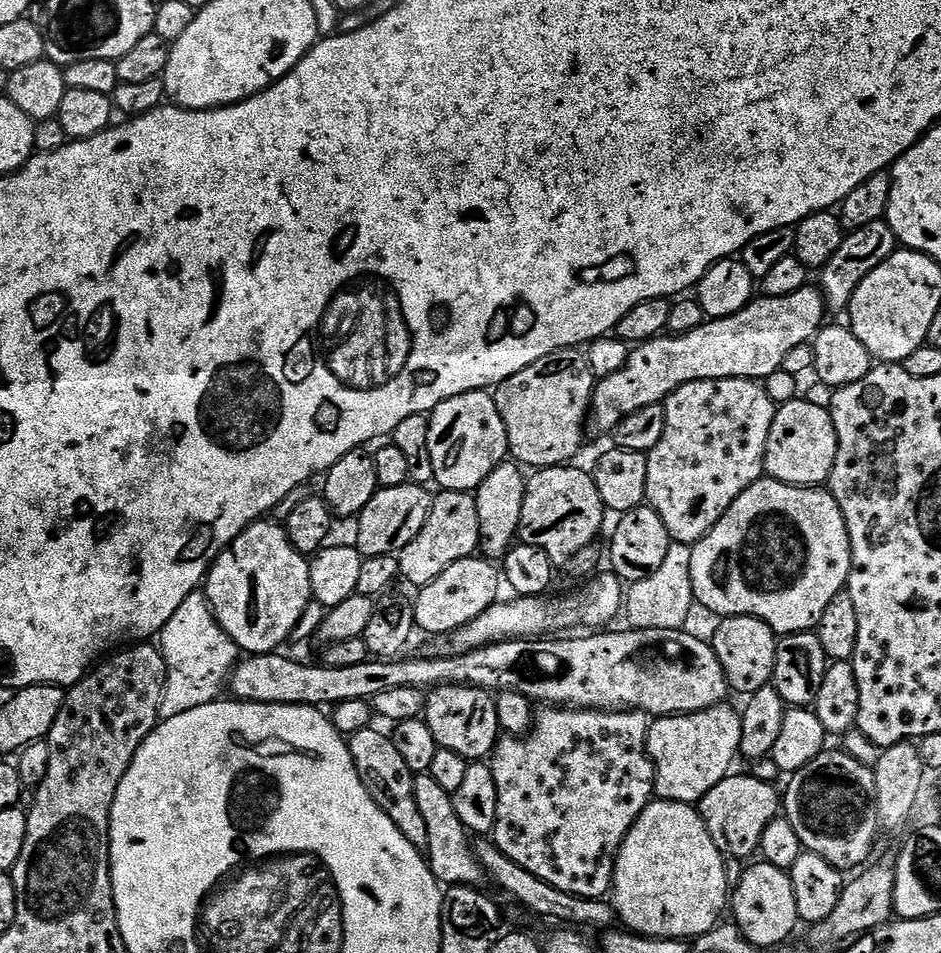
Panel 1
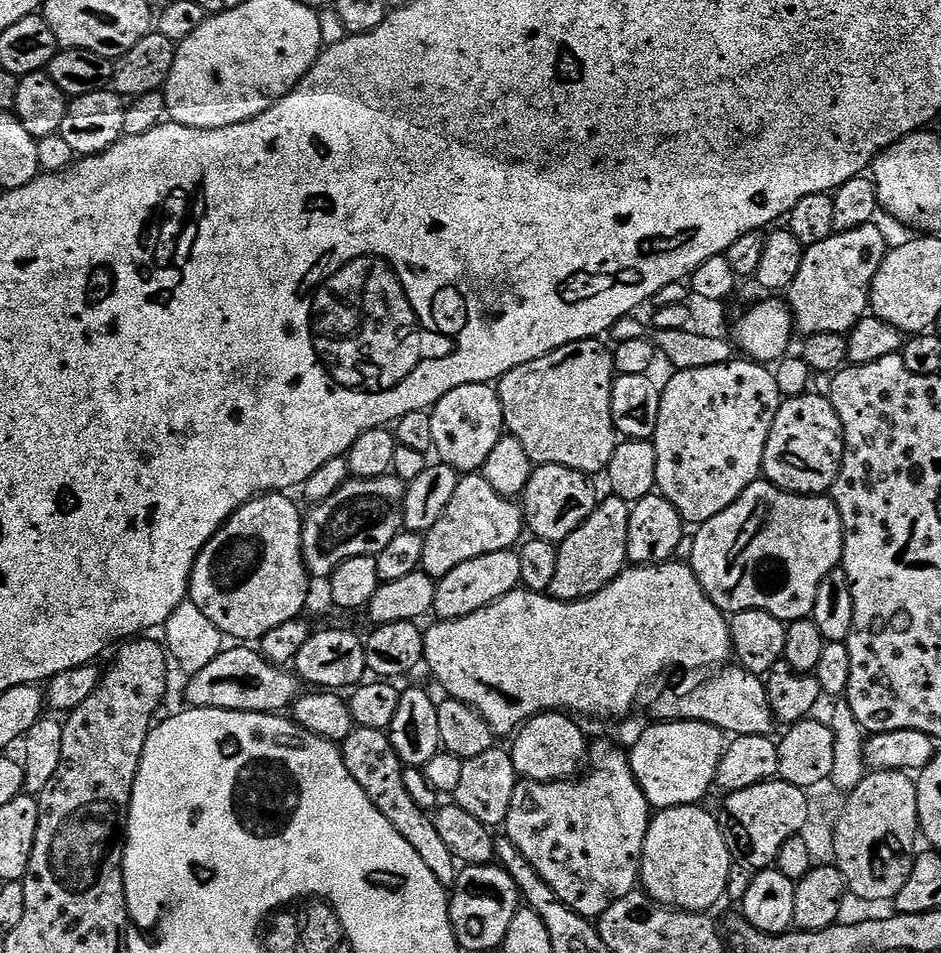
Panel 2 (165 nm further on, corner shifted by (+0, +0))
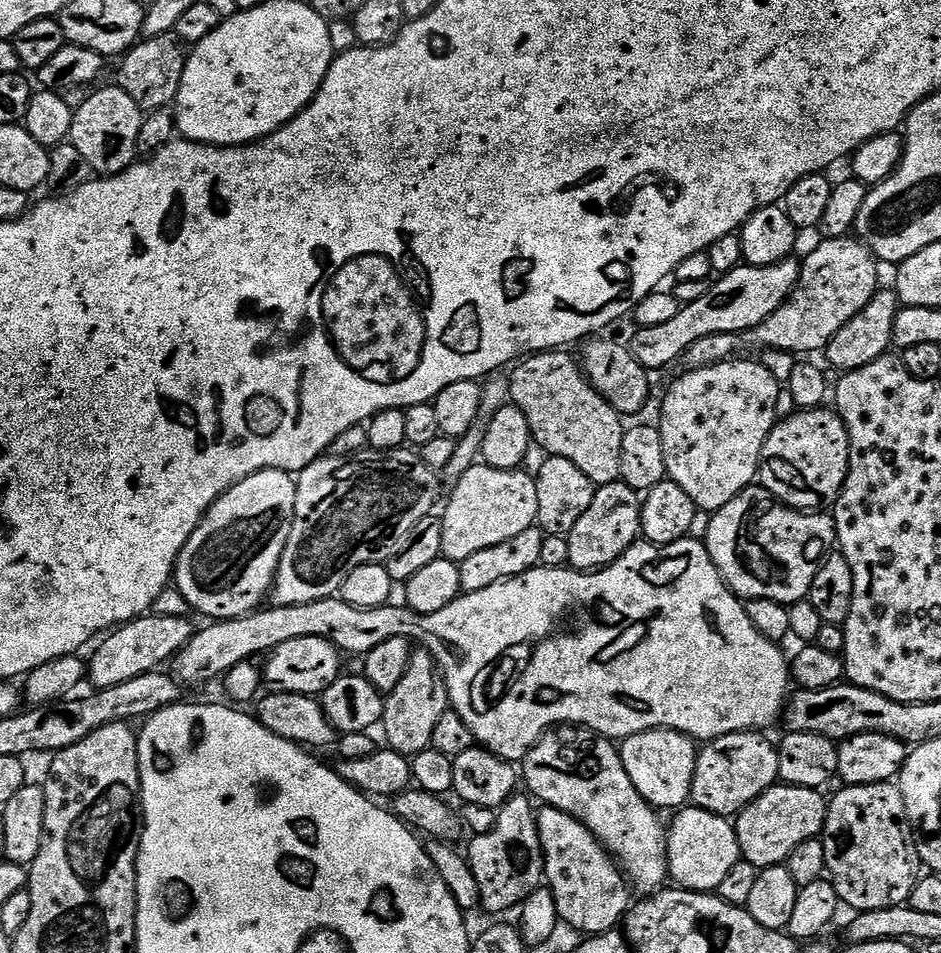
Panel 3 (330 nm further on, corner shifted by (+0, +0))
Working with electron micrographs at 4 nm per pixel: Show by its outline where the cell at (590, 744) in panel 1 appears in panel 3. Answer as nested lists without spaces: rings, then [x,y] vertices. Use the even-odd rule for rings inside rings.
[[[541,807],[536,814],[536,825],[544,851],[544,878],[556,903],[556,914],[576,932],[588,932],[589,937],[611,932],[625,919],[629,909],[630,885],[611,854],[596,841],[596,835],[581,820],[575,820],[557,808]]]

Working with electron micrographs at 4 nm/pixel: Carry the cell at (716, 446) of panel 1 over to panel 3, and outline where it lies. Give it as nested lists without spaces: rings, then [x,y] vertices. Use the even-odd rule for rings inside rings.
[[[733,358],[725,360],[723,364],[715,364],[709,368],[693,368],[685,371],[685,376],[680,376],[668,388],[668,393],[664,396],[664,405],[660,408],[660,421],[658,427],[660,437],[662,438],[662,446],[666,454],[666,470],[668,471],[667,479],[674,481],[678,486],[682,486],[682,490],[686,490],[686,494],[690,494],[690,498],[695,502],[697,509],[714,513],[722,506],[726,506],[726,502],[730,502],[744,488],[753,487],[754,481],[757,479],[760,471],[760,455],[764,449],[766,438],[776,427],[778,423],[778,415],[776,416],[776,407],[780,404],[780,392],[782,396],[782,384],[774,378],[774,374],[770,372],[760,362],[755,359],[740,360],[744,358]]]

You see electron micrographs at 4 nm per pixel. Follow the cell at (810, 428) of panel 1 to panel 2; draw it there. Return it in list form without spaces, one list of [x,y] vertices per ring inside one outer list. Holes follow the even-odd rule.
[[[813,394],[781,403],[764,451],[763,479],[797,496],[823,496],[838,478],[844,457],[844,431],[831,399]]]

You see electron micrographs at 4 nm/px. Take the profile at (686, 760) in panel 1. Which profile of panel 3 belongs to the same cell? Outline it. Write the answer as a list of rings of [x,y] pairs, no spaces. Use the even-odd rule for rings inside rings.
[[[651,728],[648,732],[627,736],[618,751],[626,774],[630,774],[630,782],[634,782],[638,794],[642,794],[647,804],[657,810],[679,810],[689,803],[698,751],[697,741],[691,736],[669,728]]]

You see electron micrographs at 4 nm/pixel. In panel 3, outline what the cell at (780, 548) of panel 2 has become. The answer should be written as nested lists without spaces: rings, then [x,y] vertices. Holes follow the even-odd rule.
[[[762,486],[742,489],[733,500],[726,502],[726,506],[711,515],[712,521],[706,539],[708,553],[714,566],[718,566],[728,588],[745,601],[773,600],[791,606],[805,599],[814,582],[814,574],[818,574],[820,563],[829,555],[831,548],[828,547],[836,544],[836,523],[831,515],[820,510],[789,508]]]

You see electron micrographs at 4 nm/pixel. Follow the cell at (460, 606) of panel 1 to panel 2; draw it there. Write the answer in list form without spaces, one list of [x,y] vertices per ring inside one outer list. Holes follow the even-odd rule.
[[[516,550],[482,554],[482,558],[470,558],[470,562],[462,562],[462,566],[454,566],[450,574],[436,580],[436,593],[432,612],[440,620],[457,620],[466,618],[494,602],[498,602],[506,594],[517,591],[521,587],[522,562]]]

